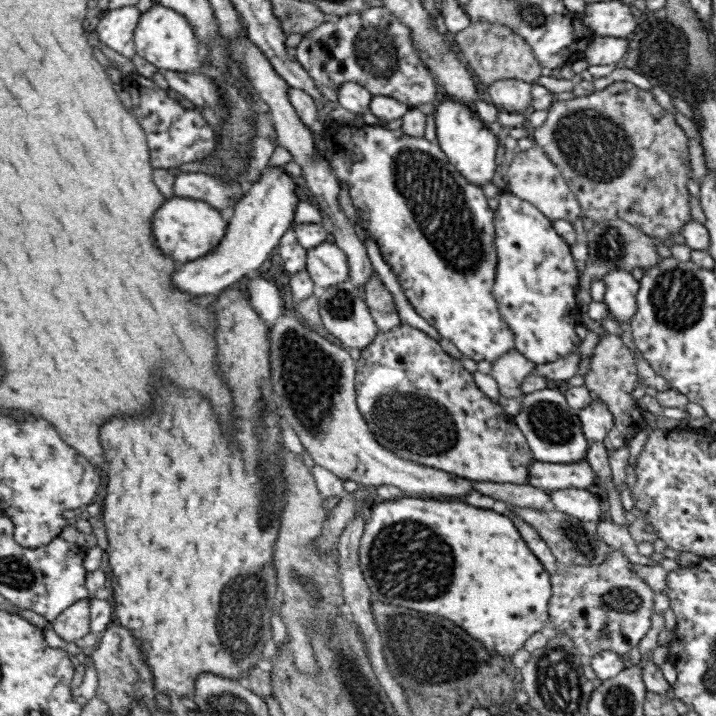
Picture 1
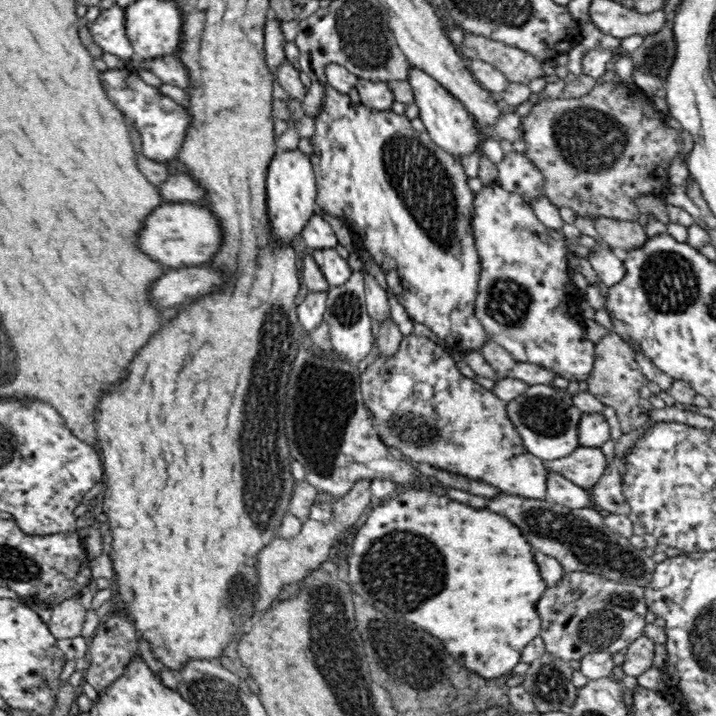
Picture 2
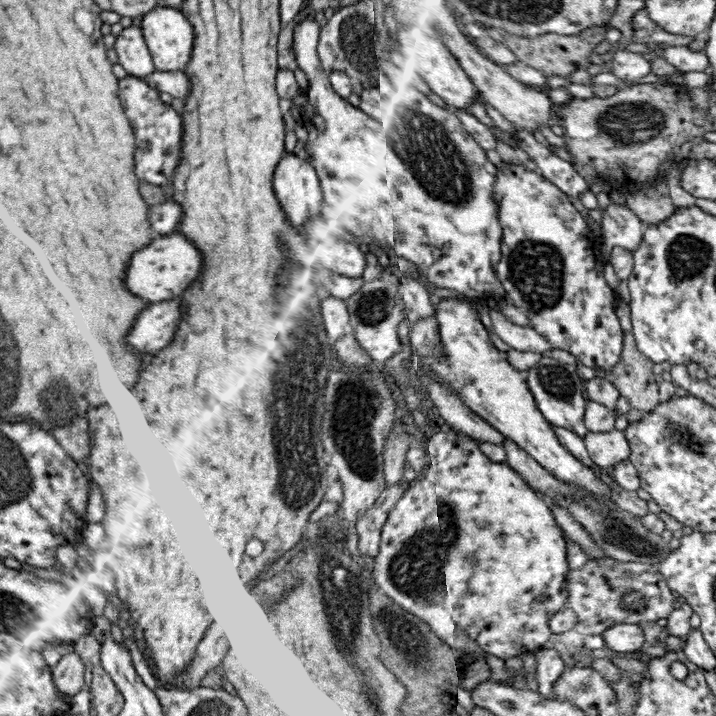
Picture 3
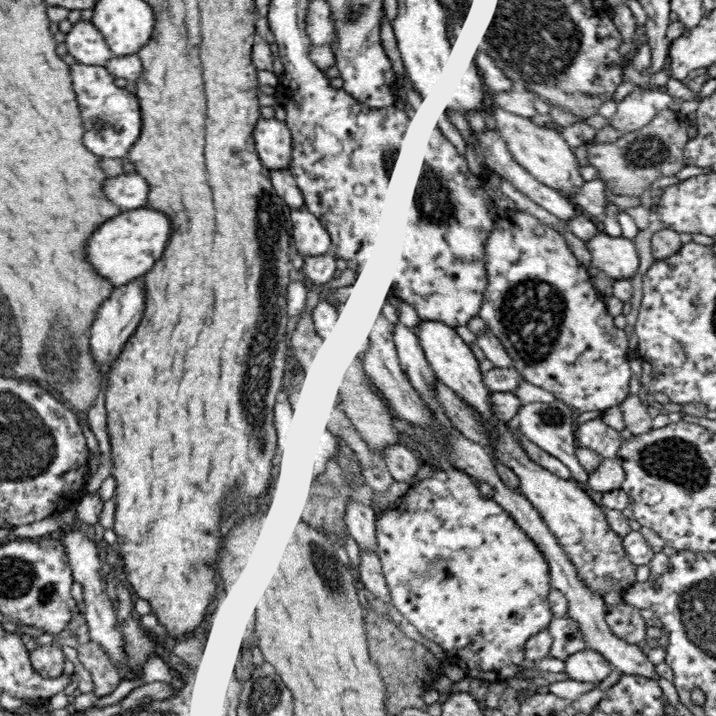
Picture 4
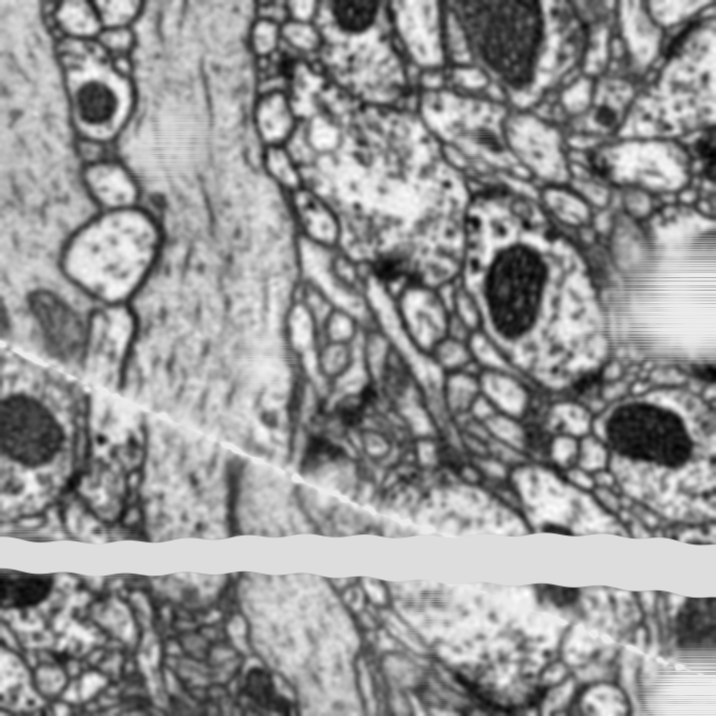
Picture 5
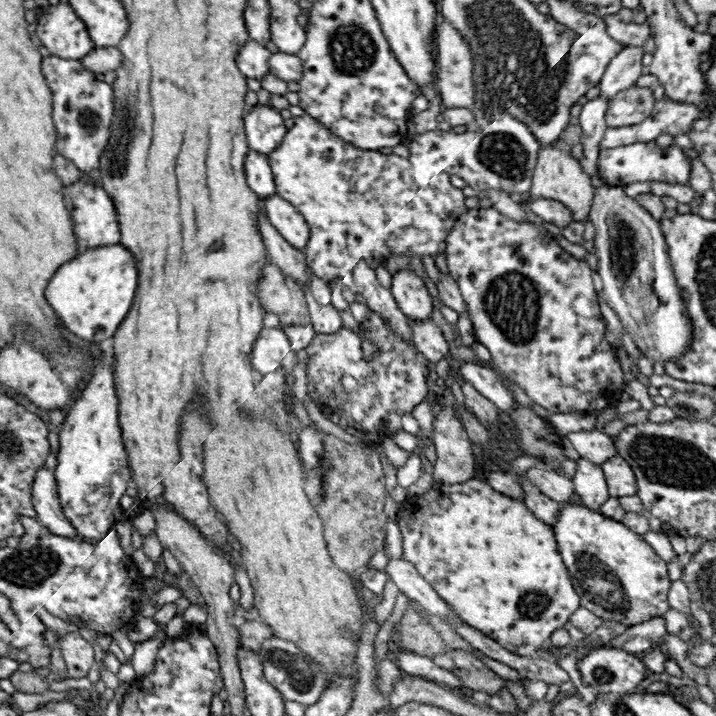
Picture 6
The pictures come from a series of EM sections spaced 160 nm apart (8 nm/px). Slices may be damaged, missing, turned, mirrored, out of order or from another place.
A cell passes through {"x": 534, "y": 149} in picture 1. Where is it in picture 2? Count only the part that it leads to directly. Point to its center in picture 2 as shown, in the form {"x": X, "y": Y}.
{"x": 515, "y": 173}

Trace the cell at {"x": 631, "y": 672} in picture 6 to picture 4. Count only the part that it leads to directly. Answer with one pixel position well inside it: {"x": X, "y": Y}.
{"x": 586, "y": 666}

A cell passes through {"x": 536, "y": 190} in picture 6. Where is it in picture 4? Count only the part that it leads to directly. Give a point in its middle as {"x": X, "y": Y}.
{"x": 538, "y": 149}

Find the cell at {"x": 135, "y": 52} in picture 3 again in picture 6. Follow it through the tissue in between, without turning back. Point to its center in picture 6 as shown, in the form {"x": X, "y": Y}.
{"x": 59, "y": 30}

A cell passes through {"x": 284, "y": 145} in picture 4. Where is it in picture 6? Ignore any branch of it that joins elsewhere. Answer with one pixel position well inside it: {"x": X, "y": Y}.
{"x": 264, "y": 130}

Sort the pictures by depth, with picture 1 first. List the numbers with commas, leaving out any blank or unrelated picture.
1, 2, 3, 4, 5, 6

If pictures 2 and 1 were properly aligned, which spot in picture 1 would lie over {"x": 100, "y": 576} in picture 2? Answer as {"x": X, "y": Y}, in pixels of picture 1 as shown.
{"x": 103, "y": 584}

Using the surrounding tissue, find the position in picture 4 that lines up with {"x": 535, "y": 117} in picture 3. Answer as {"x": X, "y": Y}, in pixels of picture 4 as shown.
{"x": 546, "y": 154}

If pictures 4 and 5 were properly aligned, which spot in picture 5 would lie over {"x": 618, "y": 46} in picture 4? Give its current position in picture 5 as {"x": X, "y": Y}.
{"x": 567, "y": 10}

